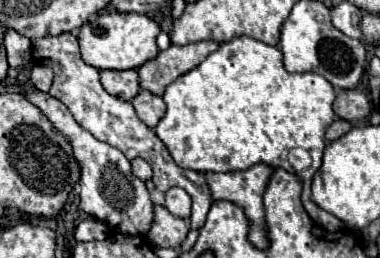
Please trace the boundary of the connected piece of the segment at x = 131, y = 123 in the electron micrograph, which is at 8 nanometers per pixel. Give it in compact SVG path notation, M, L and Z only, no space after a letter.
M60 34L60 36L46 36L46 38L36 38L32 40L32 54L34 54L34 62L38 64L46 64L54 70L54 82L50 88L50 96L60 100L62 104L66 104L66 108L72 112L72 116L76 118L76 122L86 128L88 132L92 132L98 140L108 142L110 146L118 148L128 160L140 156L144 158L152 170L152 182L156 184L158 190L166 192L168 188L182 188L190 194L192 198L192 220L190 220L190 228L202 228L206 222L206 214L212 206L212 198L210 198L210 190L206 186L204 174L194 172L194 170L184 170L180 168L168 154L166 146L162 146L162 142L158 140L158 136L144 124L140 122L140 118L134 114L134 108L130 106L130 102L114 98L110 94L106 94L106 90L100 84L100 72L88 64L84 64L80 50L78 50L78 40L74 34Z

